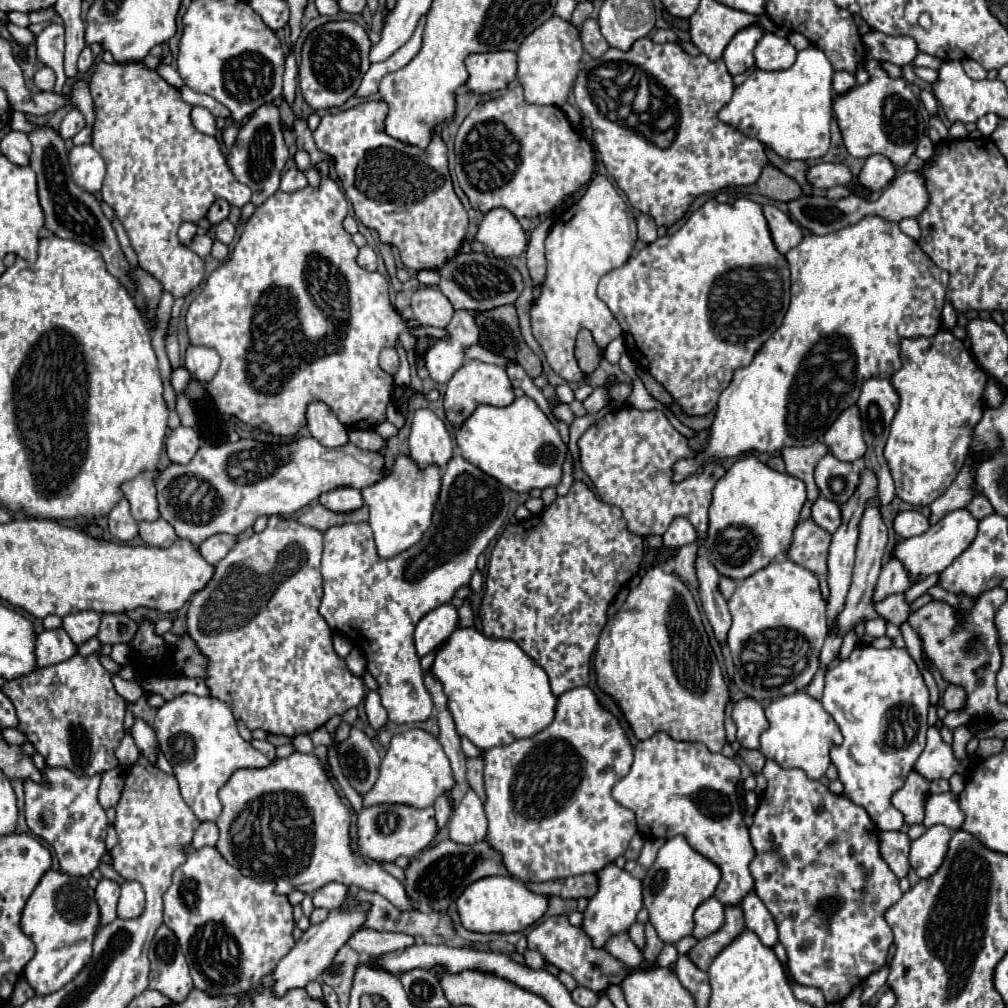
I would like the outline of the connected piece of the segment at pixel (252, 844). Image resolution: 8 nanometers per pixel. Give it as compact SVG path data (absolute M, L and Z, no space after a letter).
M294 752L288 758L274 760L268 768L236 770L232 778L218 790L218 798L222 802L222 814L216 820L220 830L216 850L244 876L250 876L258 882L274 882L274 892L278 894L290 894L294 890L312 894L330 882L340 882L346 886L358 886L368 892L376 892L402 912L416 910L416 904L406 896L402 882L390 876L374 860L356 858L356 854L350 850L350 810L342 804L334 784L314 754Z

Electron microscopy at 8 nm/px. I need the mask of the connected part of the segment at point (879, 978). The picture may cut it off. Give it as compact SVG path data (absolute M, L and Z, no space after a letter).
M882 966L878 972L870 974L864 982L866 982L866 988L864 988L864 994L862 994L862 1002L868 1002L876 992L878 988L882 988L886 984L886 978L888 978L888 972L890 972L890 966Z

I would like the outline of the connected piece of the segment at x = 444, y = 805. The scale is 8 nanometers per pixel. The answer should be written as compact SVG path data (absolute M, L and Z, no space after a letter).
M440 796L436 802L434 802L434 810L436 810L436 822L438 822L438 828L444 828L450 814L452 814L452 808L448 808L448 796Z

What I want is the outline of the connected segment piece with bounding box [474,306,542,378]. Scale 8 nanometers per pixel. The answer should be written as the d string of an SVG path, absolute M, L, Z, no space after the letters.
M500 306L474 316L480 326L480 344L500 356L516 360L530 378L542 374L540 358L526 346L514 306Z

